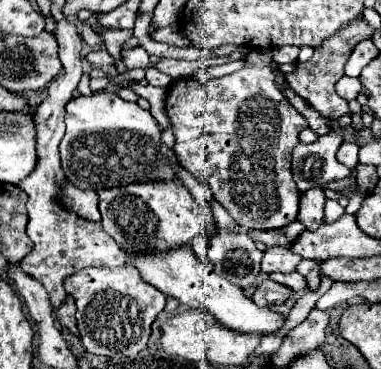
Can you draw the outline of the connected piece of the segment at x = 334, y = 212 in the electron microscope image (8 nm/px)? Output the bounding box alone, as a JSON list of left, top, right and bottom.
[324,199,345,223]

